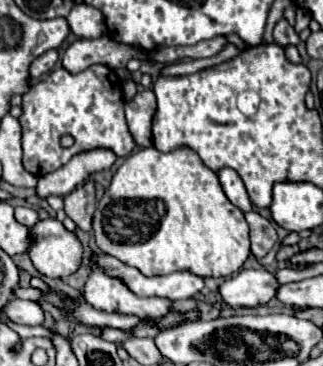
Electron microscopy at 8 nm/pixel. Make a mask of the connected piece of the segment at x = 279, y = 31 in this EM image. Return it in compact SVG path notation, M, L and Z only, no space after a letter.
M279 20L275 30L273 30L273 42L281 48L287 48L287 46L297 46L299 44L299 36L295 34L295 30L285 22L285 20Z

